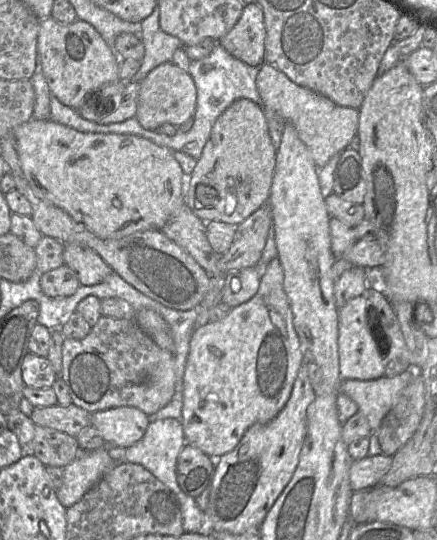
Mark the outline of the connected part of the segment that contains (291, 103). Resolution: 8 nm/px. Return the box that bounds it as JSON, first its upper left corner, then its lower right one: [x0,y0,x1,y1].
[256,63,358,168]

